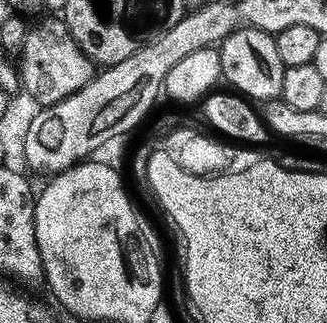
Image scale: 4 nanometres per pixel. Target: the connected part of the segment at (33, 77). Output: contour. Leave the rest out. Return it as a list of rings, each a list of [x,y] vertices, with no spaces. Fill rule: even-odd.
[[[64,20],[41,21],[25,34],[25,42],[19,50],[19,72],[24,96],[38,101],[38,106],[54,105],[73,93],[80,93],[94,80],[95,66],[84,51],[74,43]]]

